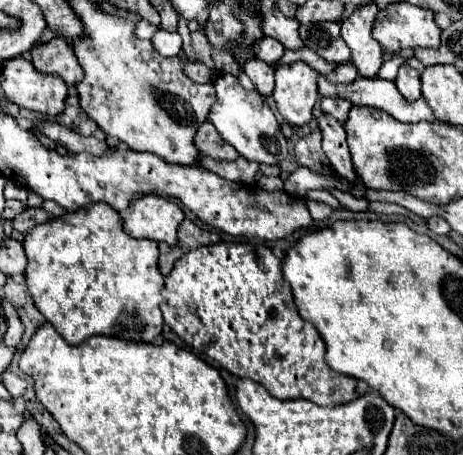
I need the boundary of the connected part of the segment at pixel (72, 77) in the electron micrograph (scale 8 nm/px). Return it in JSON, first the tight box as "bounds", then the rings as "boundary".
{"bounds":[31,37,83,87],"boundary":[[[57,37],[45,45],[37,45],[31,55],[37,71],[59,75],[69,87],[75,87],[83,79],[83,69],[73,53],[73,47],[65,39]]]}

